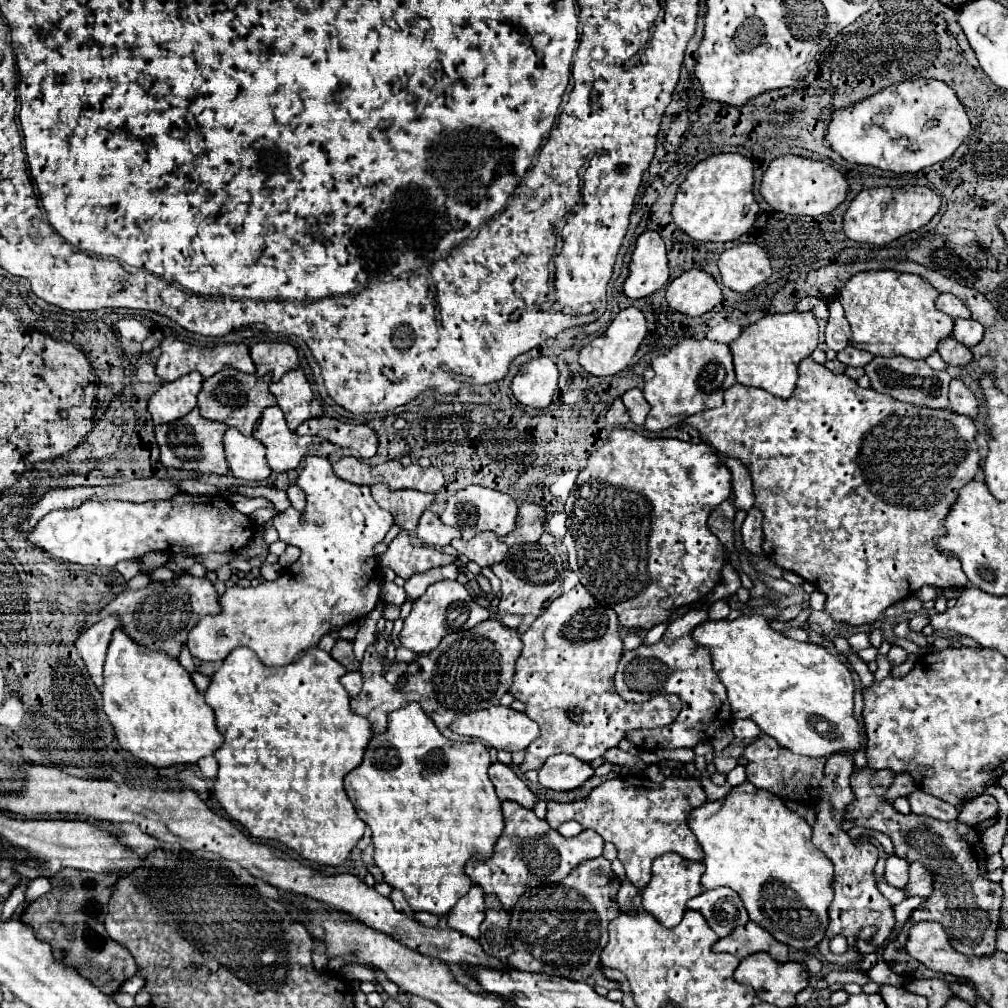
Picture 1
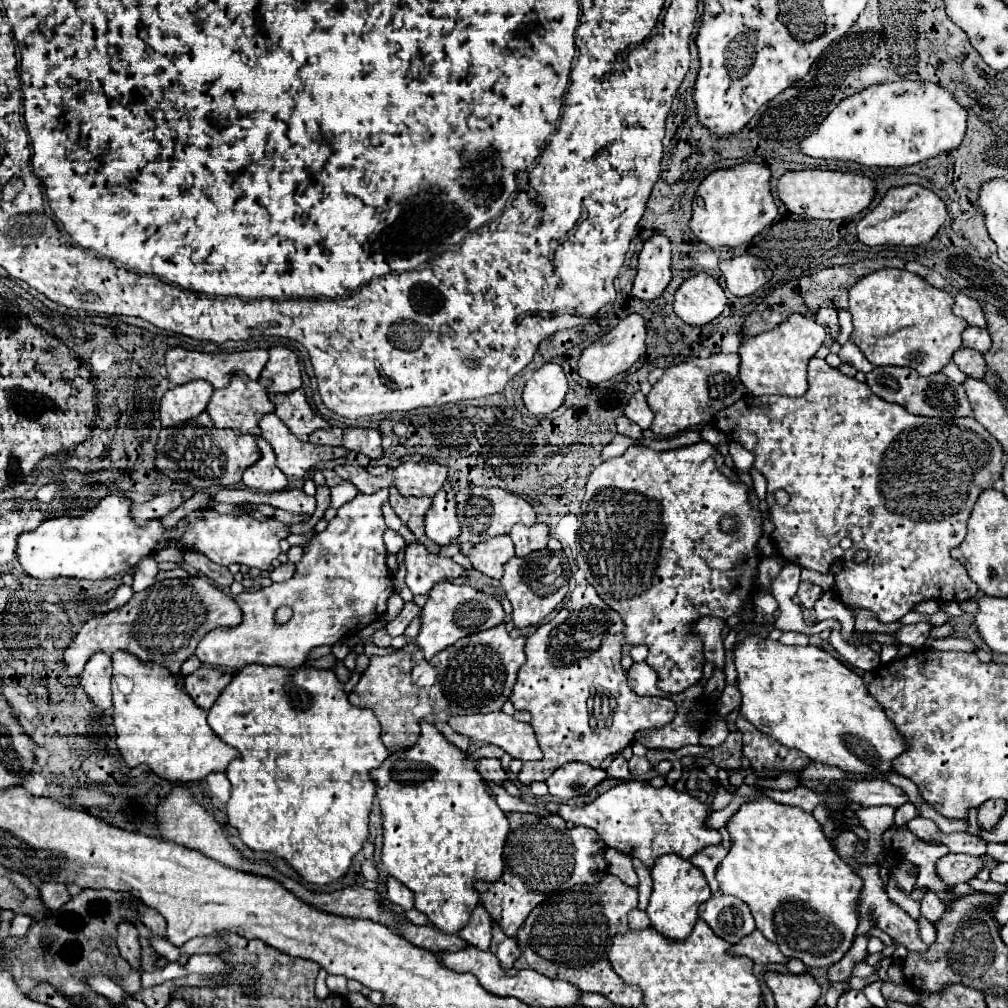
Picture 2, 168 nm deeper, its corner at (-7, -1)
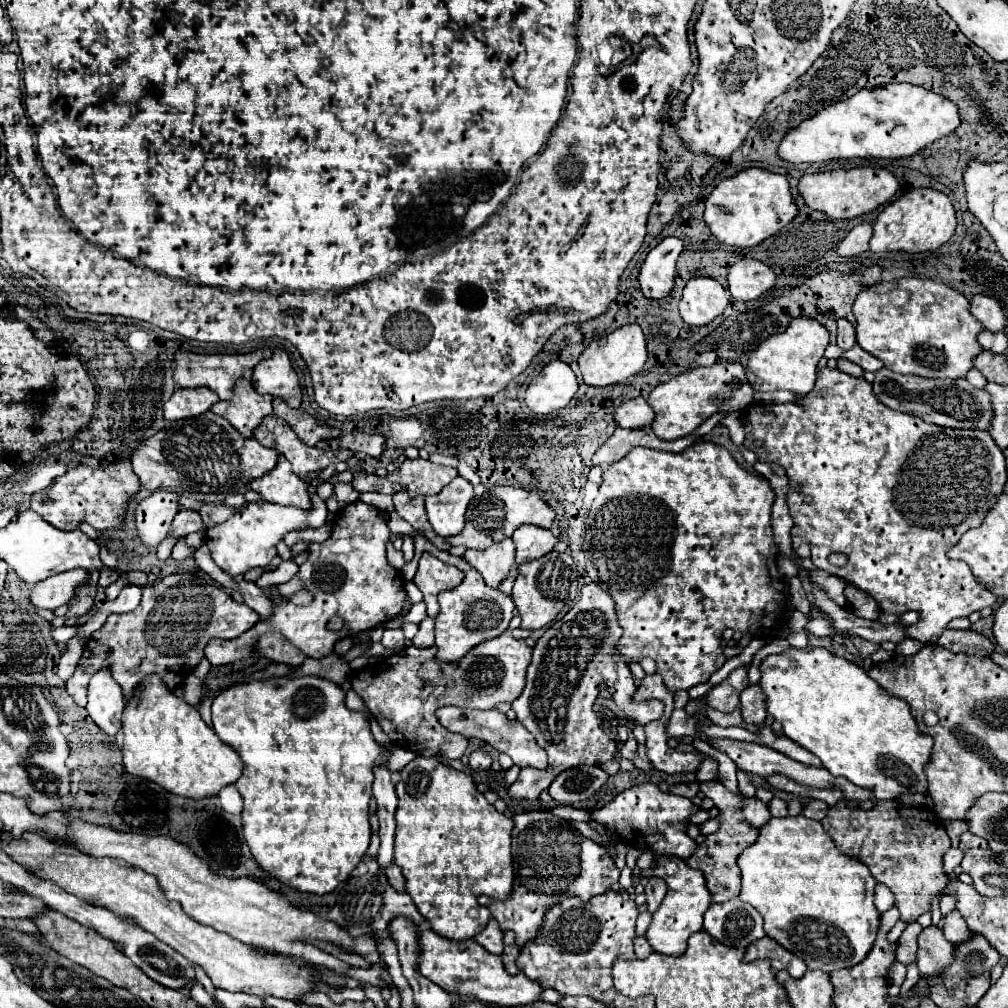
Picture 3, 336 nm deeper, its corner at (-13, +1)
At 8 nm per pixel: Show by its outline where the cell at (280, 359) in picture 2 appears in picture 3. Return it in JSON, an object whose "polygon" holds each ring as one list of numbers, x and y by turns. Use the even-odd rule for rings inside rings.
{"polygon":[[276,348,268,360,260,362,254,370,252,384,258,392,278,396,286,400,288,406,300,408,302,386,286,350]]}

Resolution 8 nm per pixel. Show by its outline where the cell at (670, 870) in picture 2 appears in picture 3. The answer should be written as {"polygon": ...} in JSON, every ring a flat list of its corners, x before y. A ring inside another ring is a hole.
{"polygon":[[660,858,658,866,654,868,654,876,660,876,666,886,668,886,668,892,666,892,666,898,662,900,660,908,654,912,652,916,652,924,646,932,646,938,652,946,652,950,656,952,662,952,662,954,670,954,670,956,680,956,686,946,688,946,688,938,702,930,702,916,704,912,708,910,708,906,712,904,712,896,708,892,708,886,706,886,706,878,700,870,694,870,690,868,682,858,674,858,674,862,678,864,678,872,668,876,662,868,662,862,664,858]]}

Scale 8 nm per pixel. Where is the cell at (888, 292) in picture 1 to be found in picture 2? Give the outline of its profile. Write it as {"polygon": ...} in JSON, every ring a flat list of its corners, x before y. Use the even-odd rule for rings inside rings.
{"polygon":[[878,270,862,278,854,288,848,292,850,298,850,314,854,332,850,340,860,348,860,352,874,364,874,366,906,366,918,370,920,376,930,376,942,372,942,368,952,362,956,350,962,348,962,332,968,326,966,320,952,314,954,296,930,286,924,278,906,272,906,270]]}

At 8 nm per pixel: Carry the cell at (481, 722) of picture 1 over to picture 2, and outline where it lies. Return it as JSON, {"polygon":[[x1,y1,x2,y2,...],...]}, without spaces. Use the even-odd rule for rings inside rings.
{"polygon":[[490,712,490,714,476,714,476,716,450,716,448,718,448,724,450,724,450,728,454,732,464,734,470,740,500,746,506,754,510,754,516,760,528,762,528,760,540,760,542,758,542,752,538,748,536,734,534,734,532,726,514,720,512,716,506,716,504,712]]}

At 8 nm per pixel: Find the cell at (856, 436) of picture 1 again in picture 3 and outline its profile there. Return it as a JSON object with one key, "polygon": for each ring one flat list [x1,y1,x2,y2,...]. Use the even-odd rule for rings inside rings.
{"polygon":[[828,366,818,368,816,386,806,396,802,396,794,402,786,402,786,404,760,402,760,400,752,402,746,410,740,412,740,420,746,428,744,446,758,456,758,462,774,462,774,464,778,464,786,470,786,476,788,476,786,502,788,502,788,508,790,508,790,516,794,518,792,536,800,536,800,538,806,538,810,542,814,566,828,572,828,574,834,574,834,576,846,580,848,584,854,584,856,588,860,588,864,592,868,592,878,602,882,612,892,612,892,614,898,614,898,616,908,612,908,610,920,612,920,620,914,626,908,628,910,638,916,638,922,644,934,644,952,618,962,618,962,616,968,616,976,610,982,610,984,606,994,606,996,596,976,582,976,578,972,576,968,564,964,564,960,560,950,560,946,556,946,552,952,546,958,544,958,540,962,538,962,534,968,528,976,528,976,526,982,524,984,516,994,506,996,498,1004,492,1004,482,1006,482,1004,454,1000,452,998,444,992,440,992,436,986,430,942,428,942,426,936,426,936,424,928,424,928,422,924,422,922,418,918,418,914,414,896,412,888,406,882,406,882,402,874,396,872,386,864,378,856,378,856,376,850,376,850,374,846,374,838,368,828,368],[830,552,844,552,848,556,848,564,844,568,832,566,828,562]]}

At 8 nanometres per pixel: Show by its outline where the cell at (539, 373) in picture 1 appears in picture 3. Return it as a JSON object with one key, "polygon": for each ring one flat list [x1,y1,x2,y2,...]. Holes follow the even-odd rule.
{"polygon":[[554,360,544,366,544,370,530,382,526,390,526,406,536,414,552,414,564,408,578,390,578,380,572,368]]}

